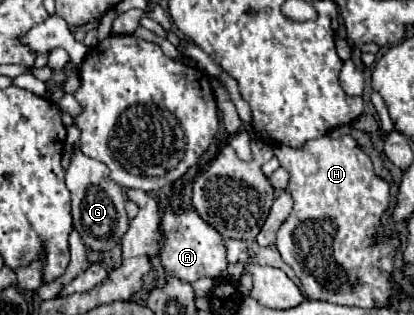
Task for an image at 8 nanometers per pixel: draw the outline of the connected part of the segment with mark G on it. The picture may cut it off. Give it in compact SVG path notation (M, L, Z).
M76 147L70 159L70 167L66 169L66 187L72 193L74 227L80 231L84 243L98 253L116 247L120 237L126 233L130 219L124 211L124 189L110 179L110 169L102 161L84 155Z

